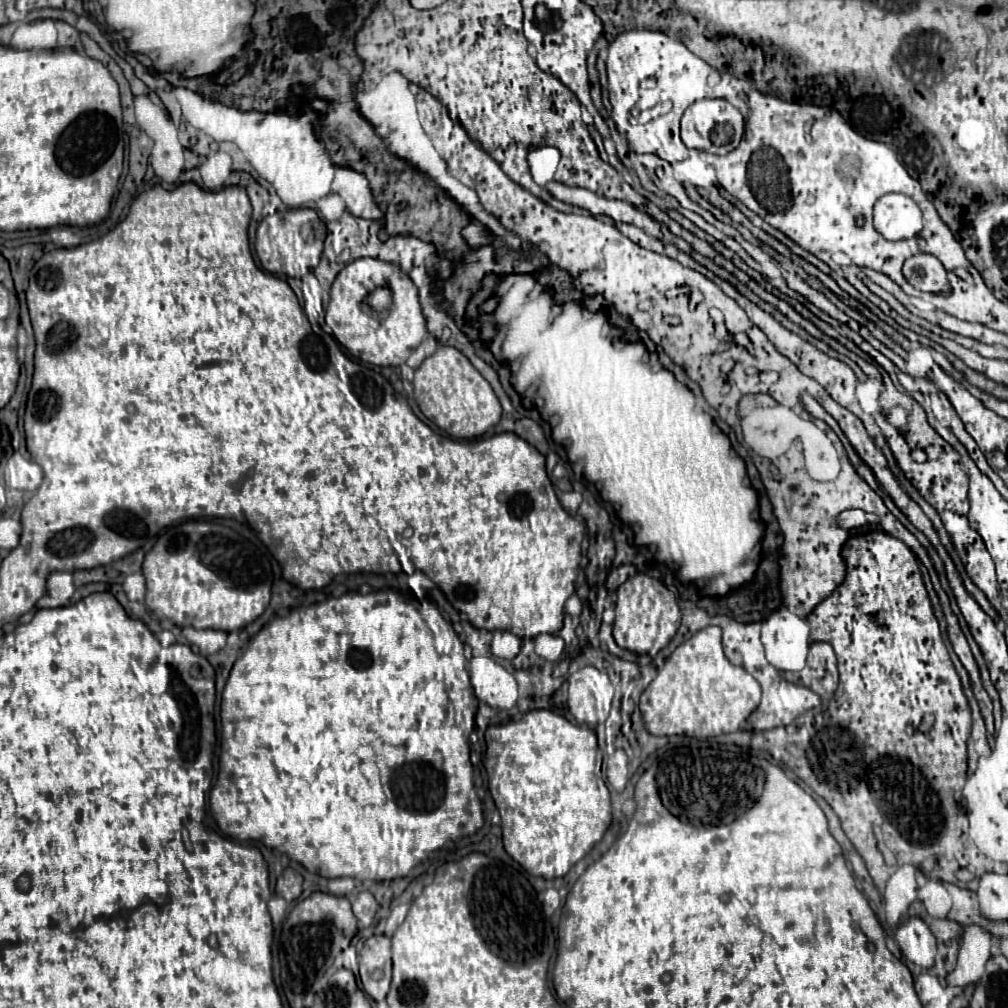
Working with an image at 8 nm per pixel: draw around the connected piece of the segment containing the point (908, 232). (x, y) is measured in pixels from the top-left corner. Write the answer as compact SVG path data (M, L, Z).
M887 193L873 207L875 229L889 241L909 239L921 231L923 217L917 203L899 193Z

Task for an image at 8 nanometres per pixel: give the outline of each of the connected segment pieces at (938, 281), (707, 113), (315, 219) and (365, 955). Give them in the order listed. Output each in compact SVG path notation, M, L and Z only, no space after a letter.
M917 253L903 265L905 279L919 291L927 293L949 293L947 273L941 261L929 253Z
M701 99L689 105L681 117L681 139L689 149L705 151L705 153L715 153L715 155L727 155L733 151L741 137L743 137L745 121L739 109L735 109L729 101L725 99Z
M287 209L269 215L260 222L254 249L265 271L273 275L300 278L317 267L323 253L325 235L327 227L313 209Z
M373 935L365 941L359 953L361 985L369 997L383 1001L391 983L391 939Z

